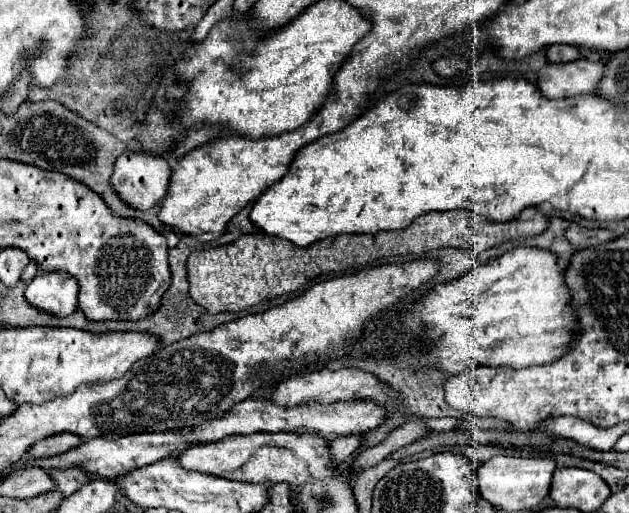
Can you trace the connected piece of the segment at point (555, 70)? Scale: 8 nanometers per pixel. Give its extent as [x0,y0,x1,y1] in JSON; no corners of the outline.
[539,58,605,98]

